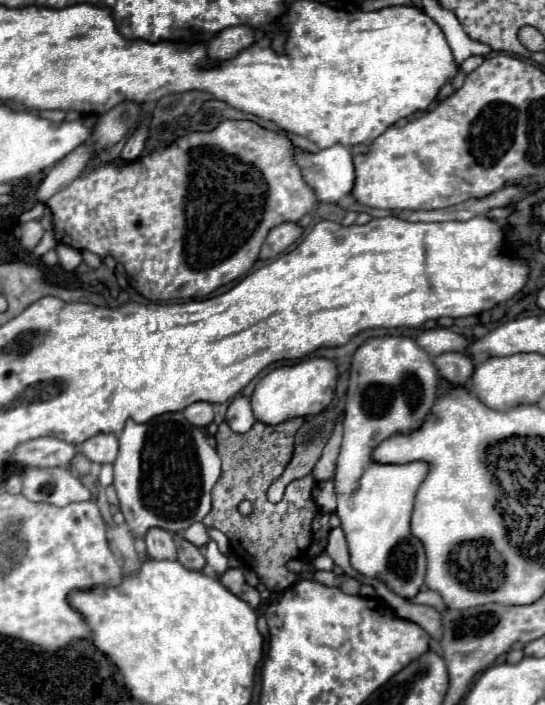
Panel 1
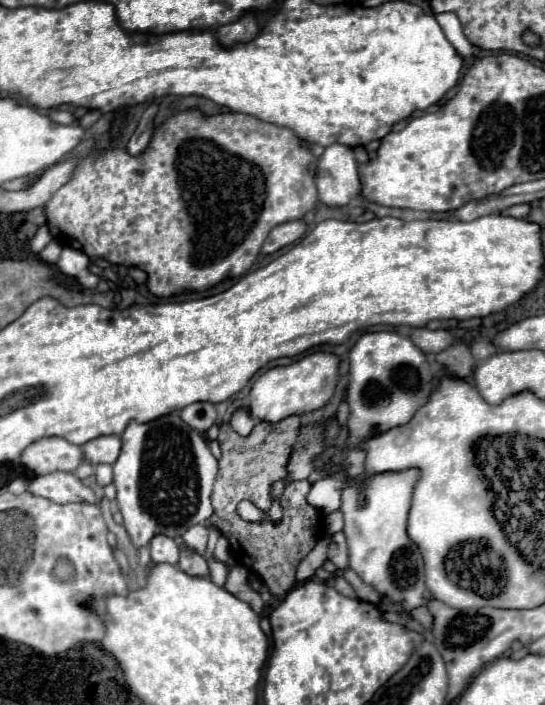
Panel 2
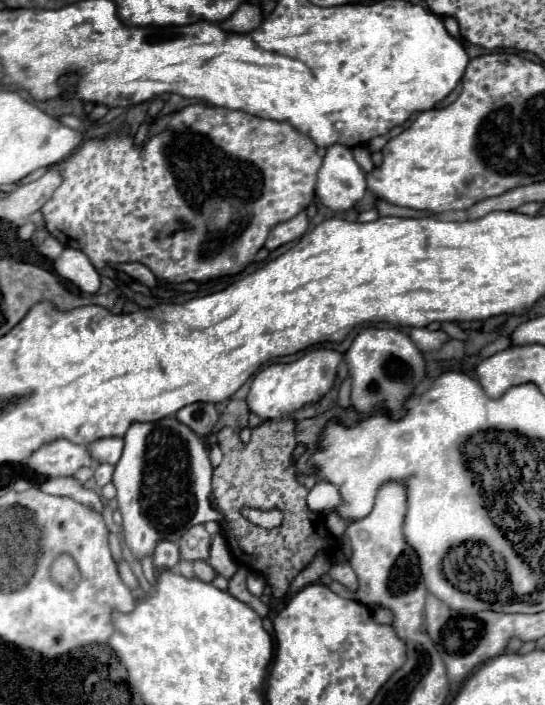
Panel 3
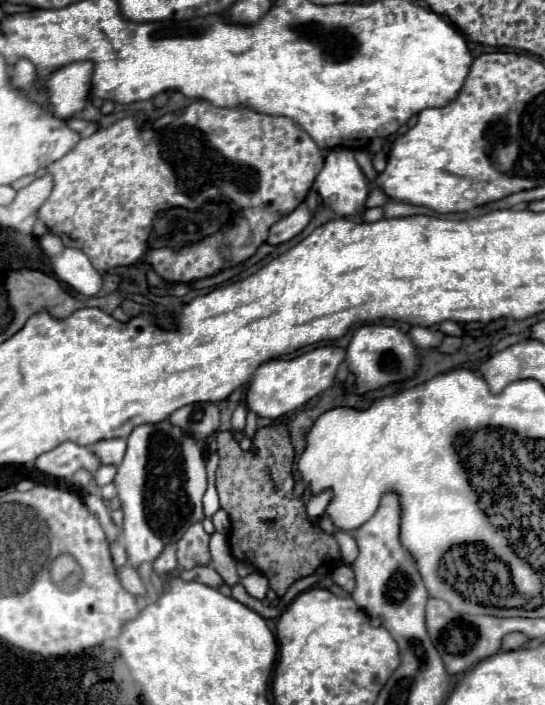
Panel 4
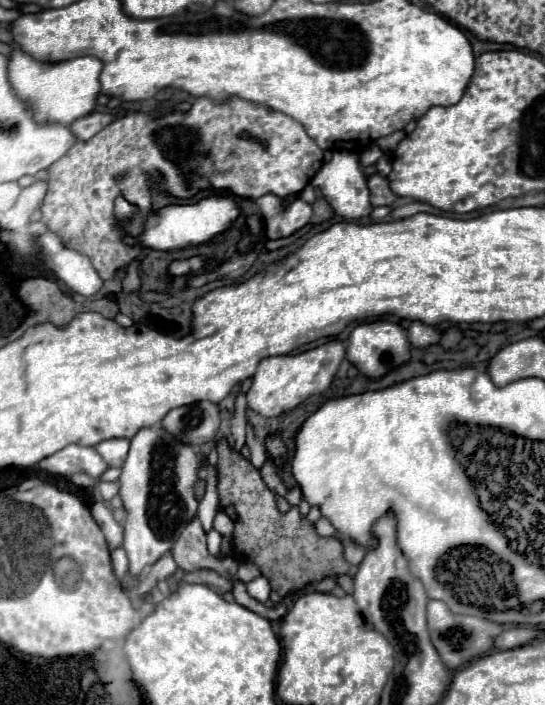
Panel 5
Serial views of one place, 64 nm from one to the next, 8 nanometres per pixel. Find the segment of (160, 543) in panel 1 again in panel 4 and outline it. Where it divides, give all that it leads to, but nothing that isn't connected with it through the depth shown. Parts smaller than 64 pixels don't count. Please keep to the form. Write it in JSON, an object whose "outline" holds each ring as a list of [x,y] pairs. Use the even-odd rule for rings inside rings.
{"outline":[[[170,544],[170,548],[164,548],[158,556],[158,560],[154,560],[154,570],[156,574],[168,574],[178,566],[176,562],[176,544]]]}

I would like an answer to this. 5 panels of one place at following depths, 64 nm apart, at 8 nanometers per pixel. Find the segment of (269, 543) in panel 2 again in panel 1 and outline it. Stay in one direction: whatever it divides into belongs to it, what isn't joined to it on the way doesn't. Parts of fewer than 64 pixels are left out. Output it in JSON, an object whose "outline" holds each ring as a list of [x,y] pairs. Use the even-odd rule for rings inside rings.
{"outline":[[[302,418],[288,420],[278,426],[256,422],[246,434],[236,434],[228,428],[226,422],[222,422],[218,424],[216,432],[216,450],[222,458],[222,474],[212,490],[212,510],[206,516],[204,524],[208,528],[222,530],[230,538],[230,548],[244,560],[250,570],[258,574],[260,582],[270,592],[282,592],[296,582],[296,574],[286,568],[286,562],[302,556],[308,550],[312,542],[310,522],[318,514],[318,506],[312,496],[312,490],[316,486],[312,474],[290,482],[284,490],[282,502],[272,504],[266,498],[270,484],[282,476],[292,458],[294,436],[302,422]],[[242,500],[252,502],[252,516],[242,516],[238,512],[238,504]]]}

